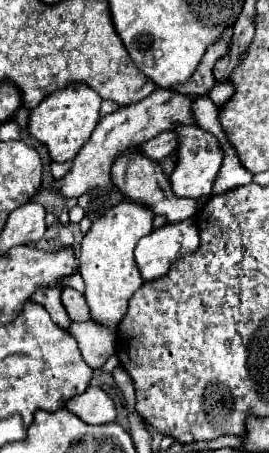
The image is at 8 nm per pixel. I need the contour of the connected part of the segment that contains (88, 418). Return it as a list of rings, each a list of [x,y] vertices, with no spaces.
[[[87,388],[83,394],[71,398],[65,408],[79,416],[85,424],[111,424],[117,418],[115,402],[101,388]]]

